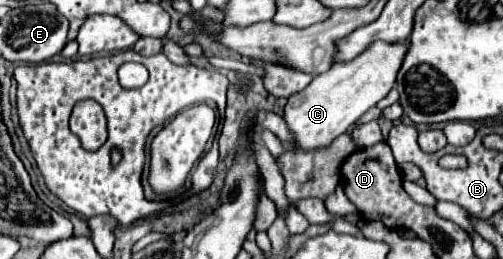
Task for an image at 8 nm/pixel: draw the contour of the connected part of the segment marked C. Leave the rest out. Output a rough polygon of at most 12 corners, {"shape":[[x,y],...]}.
{"shape":[[376,42],[284,106],[300,150],[328,148],[394,88],[406,44]]}

